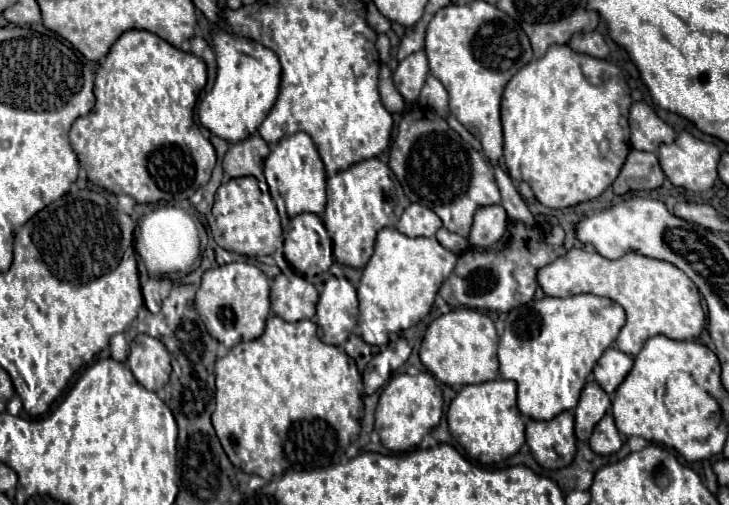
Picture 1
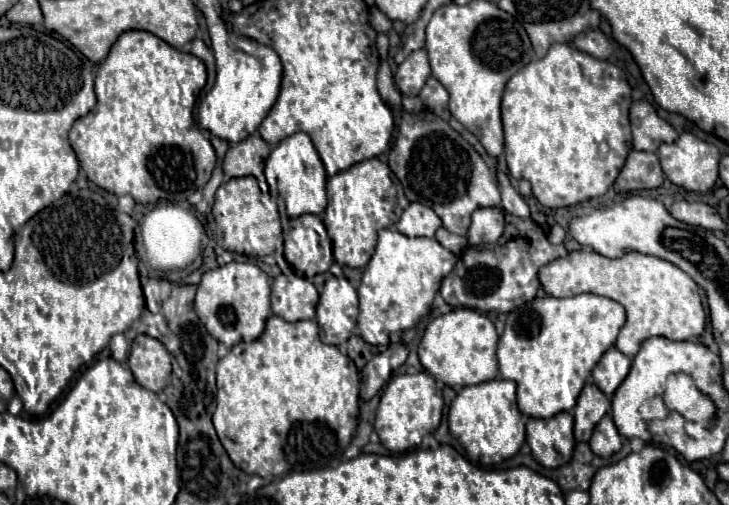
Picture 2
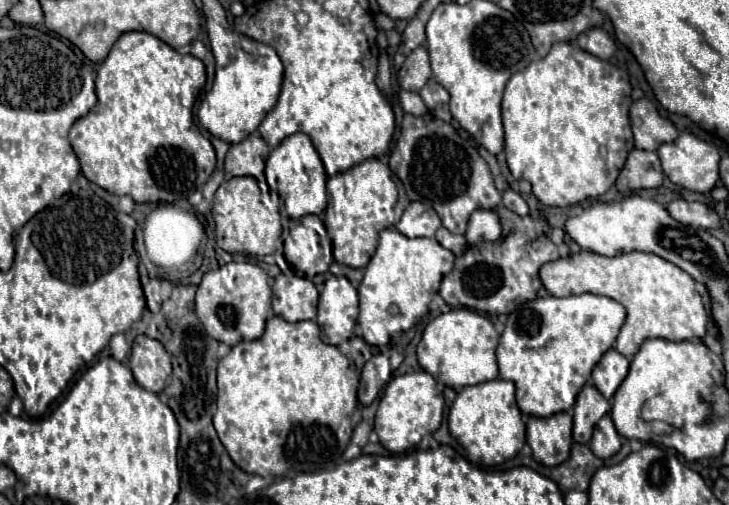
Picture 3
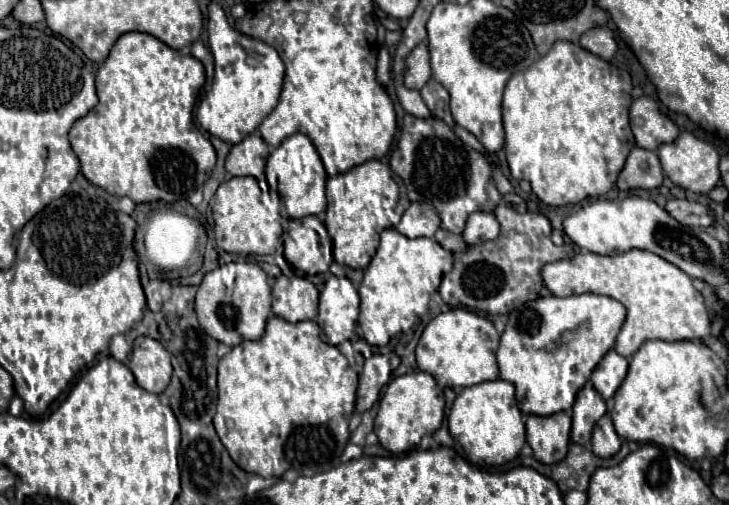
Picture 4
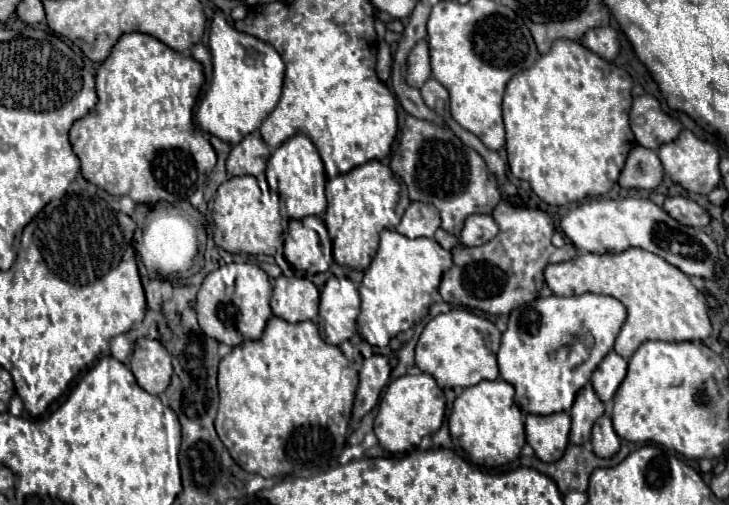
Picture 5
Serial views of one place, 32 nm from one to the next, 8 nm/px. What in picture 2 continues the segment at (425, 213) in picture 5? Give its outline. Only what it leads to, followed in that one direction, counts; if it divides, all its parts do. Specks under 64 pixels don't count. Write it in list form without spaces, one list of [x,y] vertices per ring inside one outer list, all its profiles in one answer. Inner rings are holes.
[[[412,202],[400,216],[400,222],[396,224],[398,232],[402,232],[410,238],[414,238],[414,236],[432,238],[440,226],[442,226],[442,222],[436,216],[436,212],[432,212],[432,208],[420,204],[420,202]]]

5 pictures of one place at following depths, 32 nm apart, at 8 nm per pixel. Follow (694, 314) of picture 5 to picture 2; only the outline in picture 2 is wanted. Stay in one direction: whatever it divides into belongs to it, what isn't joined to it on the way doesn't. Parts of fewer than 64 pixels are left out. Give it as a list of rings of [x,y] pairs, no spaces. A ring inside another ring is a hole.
[[[574,250],[542,266],[538,278],[546,294],[556,298],[590,292],[622,304],[626,310],[626,324],[618,334],[616,348],[628,358],[636,356],[646,338],[664,336],[668,340],[690,340],[698,338],[706,326],[706,314],[694,280],[678,266],[654,256],[628,252],[622,258],[610,260],[598,252]]]

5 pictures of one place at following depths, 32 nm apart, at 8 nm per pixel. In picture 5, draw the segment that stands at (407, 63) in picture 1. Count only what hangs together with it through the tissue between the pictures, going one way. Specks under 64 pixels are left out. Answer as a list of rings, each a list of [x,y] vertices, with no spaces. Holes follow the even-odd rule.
[[[420,40],[412,52],[408,54],[408,72],[406,84],[412,88],[422,88],[424,82],[430,78],[430,56],[428,56],[428,42]]]

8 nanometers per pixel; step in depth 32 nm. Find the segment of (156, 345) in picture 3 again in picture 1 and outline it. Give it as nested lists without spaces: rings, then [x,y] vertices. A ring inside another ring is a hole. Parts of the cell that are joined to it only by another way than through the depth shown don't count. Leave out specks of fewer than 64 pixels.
[[[138,334],[126,364],[134,378],[148,390],[160,390],[170,378],[170,354],[164,344],[148,334]]]

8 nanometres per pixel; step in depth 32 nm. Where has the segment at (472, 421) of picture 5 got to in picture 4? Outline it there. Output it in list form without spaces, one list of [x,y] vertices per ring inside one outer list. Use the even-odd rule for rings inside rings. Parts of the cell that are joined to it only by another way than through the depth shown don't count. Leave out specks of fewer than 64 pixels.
[[[500,378],[464,388],[452,404],[448,428],[476,466],[498,466],[514,460],[526,442],[524,416],[516,404],[514,386]]]

